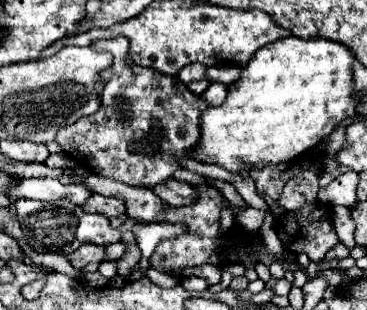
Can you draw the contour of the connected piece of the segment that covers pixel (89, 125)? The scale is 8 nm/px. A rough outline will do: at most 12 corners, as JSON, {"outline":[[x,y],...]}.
{"outline":[[114,55],[100,109],[56,133],[88,171],[154,187],[184,169],[208,103]]}

